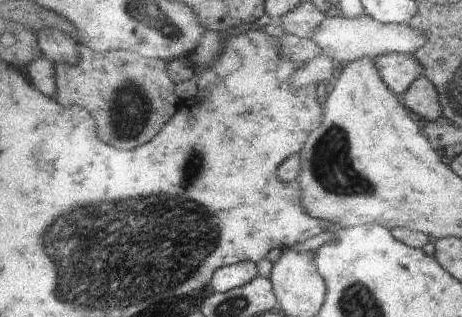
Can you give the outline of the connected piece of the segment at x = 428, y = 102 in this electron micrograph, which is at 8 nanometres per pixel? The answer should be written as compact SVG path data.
M428 75L418 77L404 95L404 103L414 114L428 122L441 121L444 111L440 103L439 90Z

